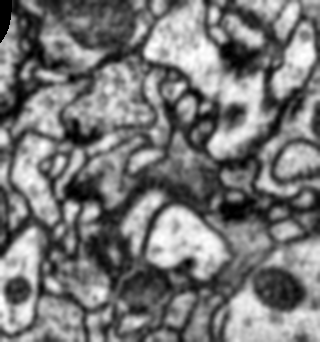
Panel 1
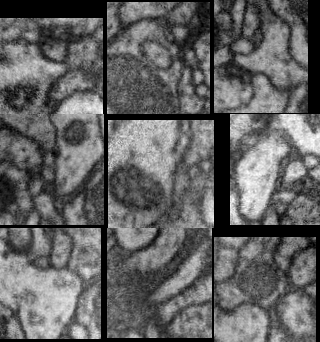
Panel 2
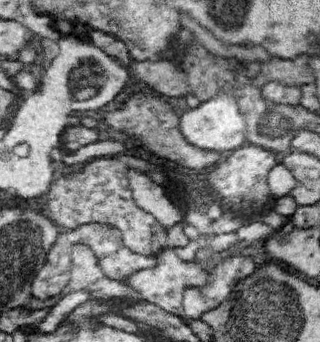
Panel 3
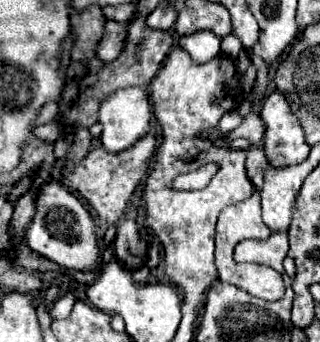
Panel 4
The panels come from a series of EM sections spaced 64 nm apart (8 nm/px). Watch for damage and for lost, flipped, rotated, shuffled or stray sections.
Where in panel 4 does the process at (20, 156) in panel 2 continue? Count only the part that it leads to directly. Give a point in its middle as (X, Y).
(199, 15)

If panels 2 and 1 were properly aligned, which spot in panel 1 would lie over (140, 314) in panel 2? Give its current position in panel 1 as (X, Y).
(179, 139)

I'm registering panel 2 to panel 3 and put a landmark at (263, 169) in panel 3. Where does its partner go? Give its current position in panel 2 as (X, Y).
(302, 299)

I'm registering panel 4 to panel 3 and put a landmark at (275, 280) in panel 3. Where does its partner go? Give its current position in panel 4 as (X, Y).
(294, 70)

